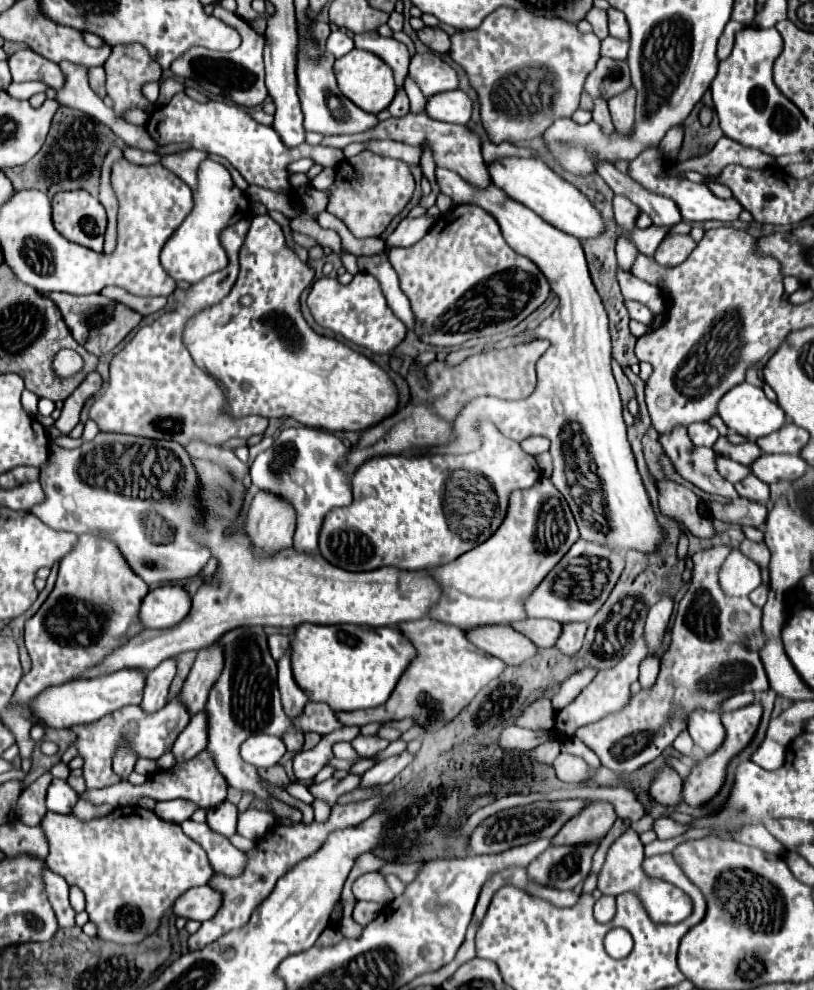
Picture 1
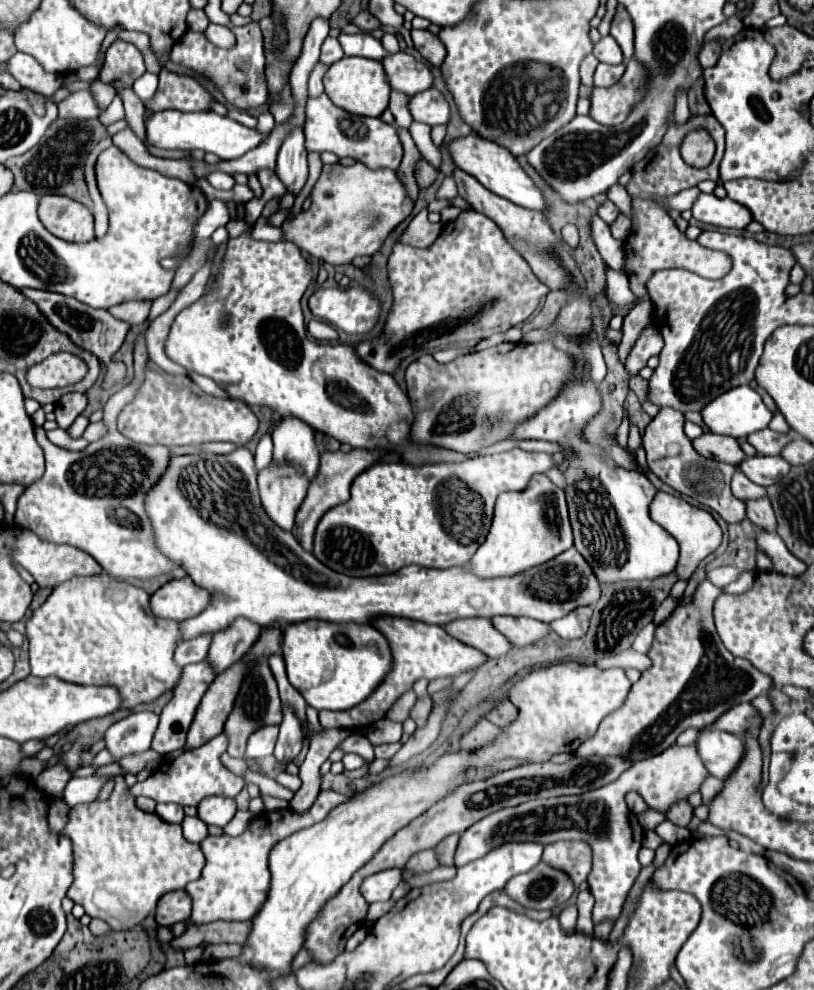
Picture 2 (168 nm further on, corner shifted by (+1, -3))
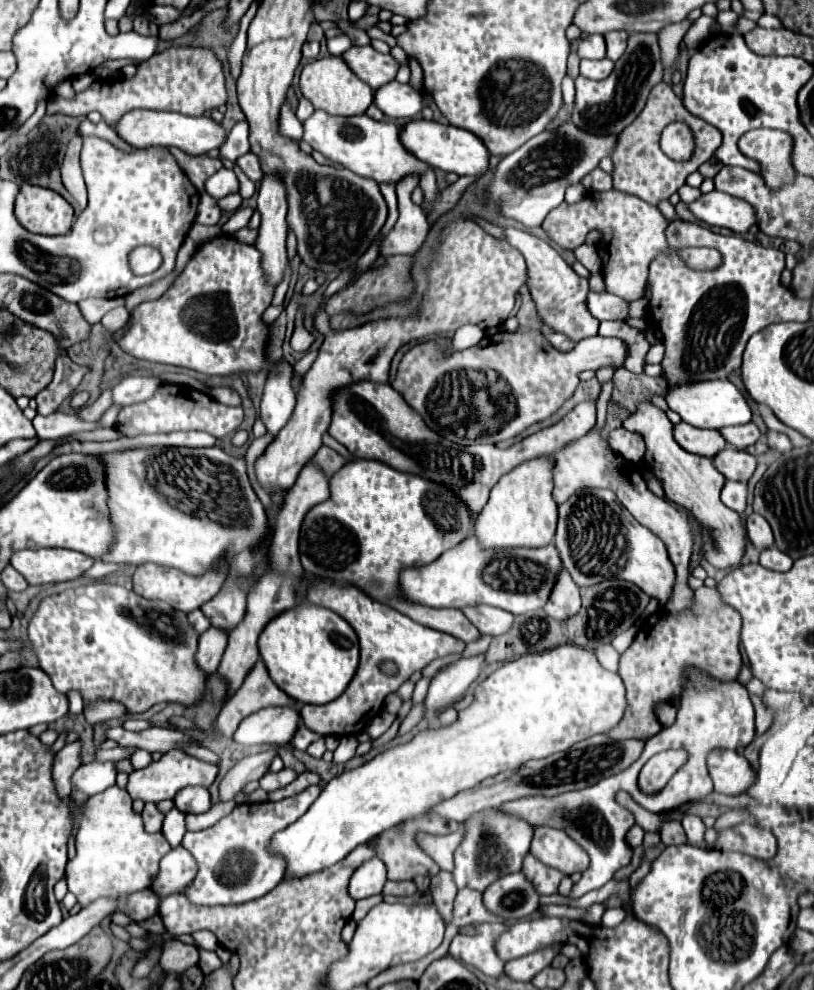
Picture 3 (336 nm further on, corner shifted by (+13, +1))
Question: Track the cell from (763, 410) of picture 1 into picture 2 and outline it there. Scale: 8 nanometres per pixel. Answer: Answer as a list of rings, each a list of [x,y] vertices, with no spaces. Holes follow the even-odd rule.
[[[737,386],[717,396],[701,410],[709,432],[745,438],[771,422],[771,412],[751,386]]]

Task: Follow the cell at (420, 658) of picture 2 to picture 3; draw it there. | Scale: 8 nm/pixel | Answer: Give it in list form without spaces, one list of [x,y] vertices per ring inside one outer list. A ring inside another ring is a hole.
[[[319,580],[309,590],[307,600],[317,606],[331,608],[343,620],[347,620],[353,626],[353,630],[357,632],[359,646],[361,646],[359,668],[357,668],[355,678],[351,680],[349,688],[345,690],[345,694],[341,694],[341,698],[337,698],[337,702],[329,702],[329,706],[305,704],[301,708],[301,718],[303,718],[305,726],[323,736],[327,736],[327,734],[333,734],[333,736],[361,734],[367,728],[367,722],[373,720],[381,712],[385,696],[395,692],[413,672],[423,670],[435,658],[443,658],[449,654],[461,654],[465,650],[465,642],[457,640],[445,632],[437,632],[427,626],[421,626],[419,622],[411,620],[409,616],[401,614],[399,610],[391,608],[389,604],[377,602],[357,588],[341,588],[341,586],[333,586],[333,584],[321,584],[321,580]],[[383,662],[397,664],[397,674],[381,672]]]

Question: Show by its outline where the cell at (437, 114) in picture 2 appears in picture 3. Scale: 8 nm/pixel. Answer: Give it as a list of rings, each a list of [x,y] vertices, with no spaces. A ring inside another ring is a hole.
[[[397,80],[381,86],[375,92],[375,104],[383,114],[403,120],[413,120],[423,110],[421,94],[413,86],[401,84]]]

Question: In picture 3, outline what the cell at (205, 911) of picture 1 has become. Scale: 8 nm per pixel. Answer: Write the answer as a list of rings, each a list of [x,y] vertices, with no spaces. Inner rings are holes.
[[[147,888],[137,894],[131,894],[123,912],[135,922],[143,922],[143,920],[159,914],[159,904],[161,904],[159,894],[153,892],[151,888]]]

